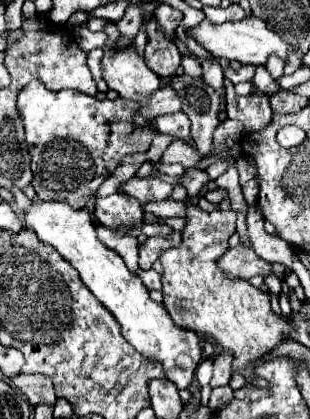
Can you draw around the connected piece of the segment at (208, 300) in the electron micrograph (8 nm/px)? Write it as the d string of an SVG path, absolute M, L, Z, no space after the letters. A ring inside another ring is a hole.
M188 200L186 204L186 226L182 230L182 244L162 252L160 262L164 266L162 292L164 306L172 320L192 332L210 336L222 350L234 354L232 368L240 370L248 382L266 386L264 380L254 376L252 362L260 360L270 348L284 342L282 334L292 330L286 318L273 313L268 292L254 288L248 280L230 280L222 276L218 268L220 256L228 250L228 240L236 232L236 212L204 212Z

